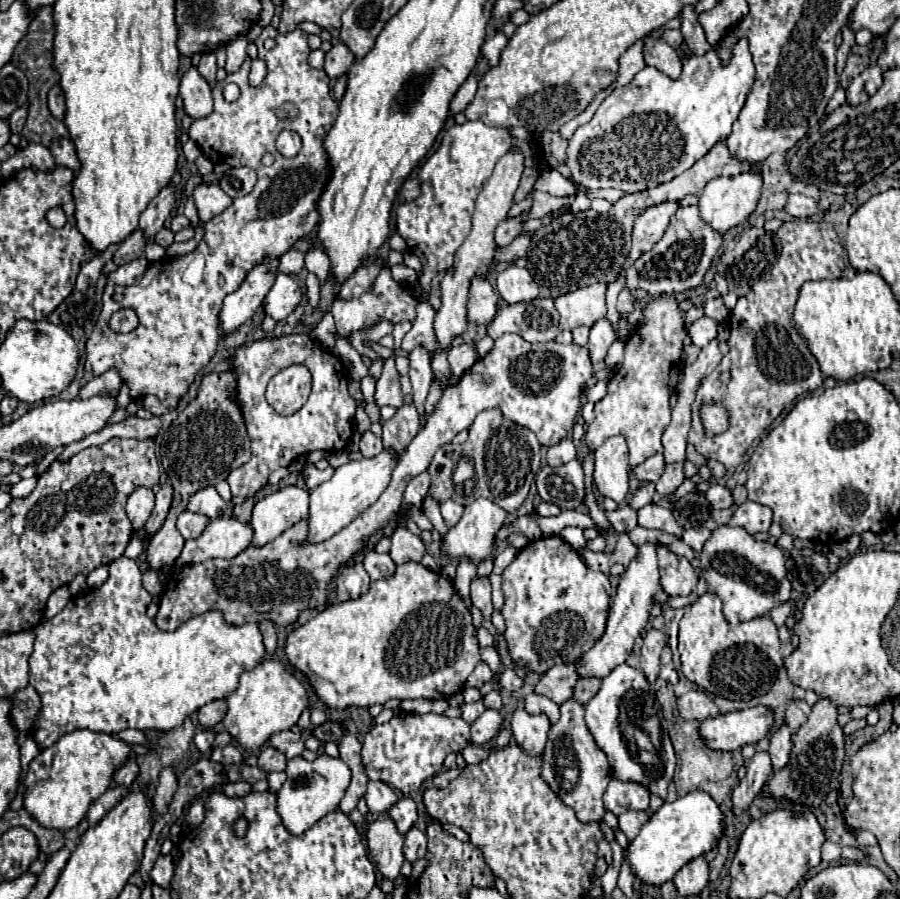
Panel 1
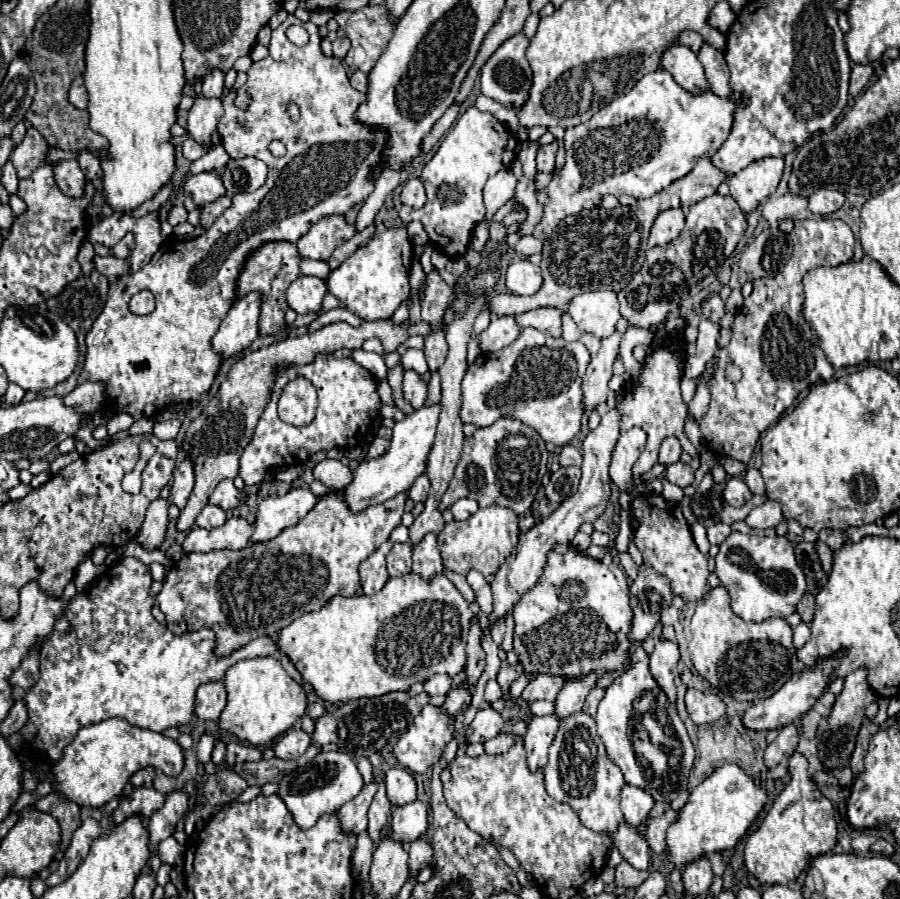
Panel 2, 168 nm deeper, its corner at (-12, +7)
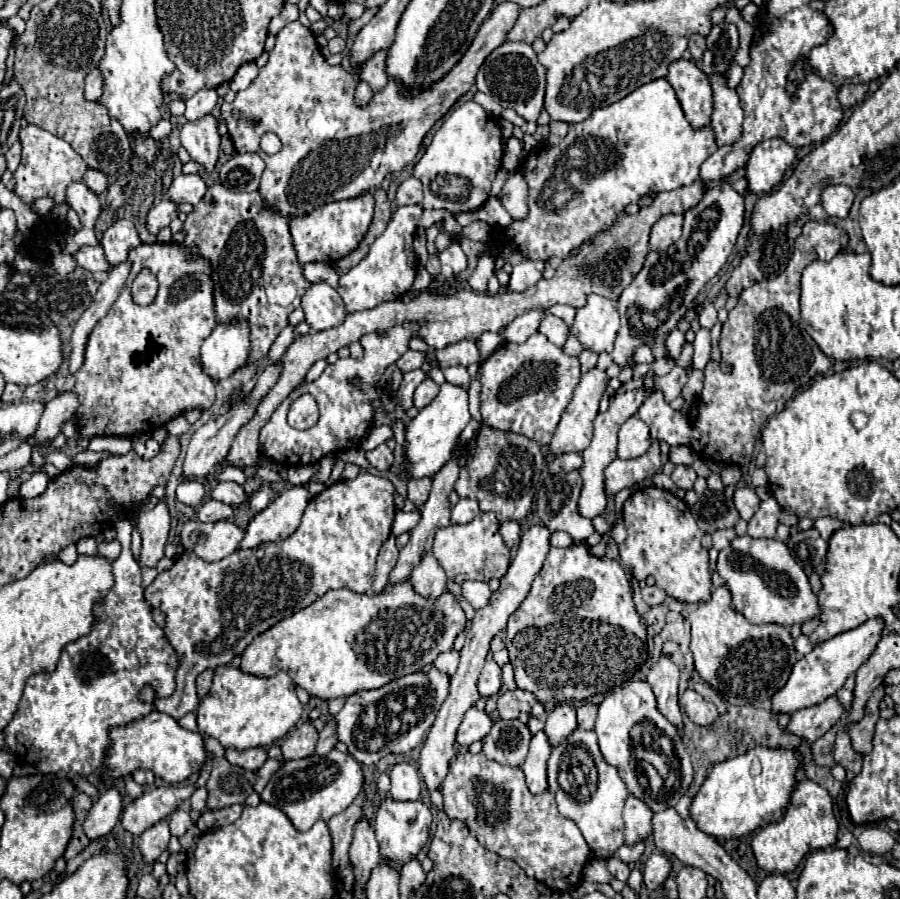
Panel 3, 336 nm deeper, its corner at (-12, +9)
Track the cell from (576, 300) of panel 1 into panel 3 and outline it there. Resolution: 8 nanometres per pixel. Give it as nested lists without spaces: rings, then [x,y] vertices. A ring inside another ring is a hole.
[[[590,294],[586,304],[576,310],[572,332],[578,336],[584,348],[594,352],[612,352],[616,332],[620,328],[618,310],[612,300]]]

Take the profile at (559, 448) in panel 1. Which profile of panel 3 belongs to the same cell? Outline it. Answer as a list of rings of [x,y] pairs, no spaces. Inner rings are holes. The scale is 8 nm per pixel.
[[[568,452],[568,454],[560,454],[554,458],[554,462],[548,466],[550,474],[558,474],[558,472],[572,472],[572,470],[580,470],[582,466],[582,456],[578,452]]]

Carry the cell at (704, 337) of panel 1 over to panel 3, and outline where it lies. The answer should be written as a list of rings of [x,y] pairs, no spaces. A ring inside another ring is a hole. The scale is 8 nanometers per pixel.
[[[700,328],[694,338],[694,356],[690,370],[704,370],[708,360],[710,360],[710,330]]]

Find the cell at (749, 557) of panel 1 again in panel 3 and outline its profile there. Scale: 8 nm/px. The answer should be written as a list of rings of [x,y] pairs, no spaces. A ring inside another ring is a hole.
[[[736,536],[728,548],[724,548],[718,554],[718,574],[724,578],[728,590],[732,592],[732,604],[734,608],[746,616],[748,622],[752,624],[782,624],[782,626],[792,626],[792,624],[802,624],[808,618],[814,618],[820,614],[816,594],[810,590],[810,582],[804,574],[804,570],[796,564],[792,558],[788,546],[780,540],[774,538],[752,538],[752,536]]]

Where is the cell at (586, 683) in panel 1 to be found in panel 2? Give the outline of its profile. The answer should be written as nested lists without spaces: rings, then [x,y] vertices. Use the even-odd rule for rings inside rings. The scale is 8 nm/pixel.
[[[592,688],[590,694],[588,694],[588,698],[586,698],[586,702],[584,702],[582,710],[594,718],[596,716],[596,708],[598,708],[602,696],[604,696],[604,688]]]

